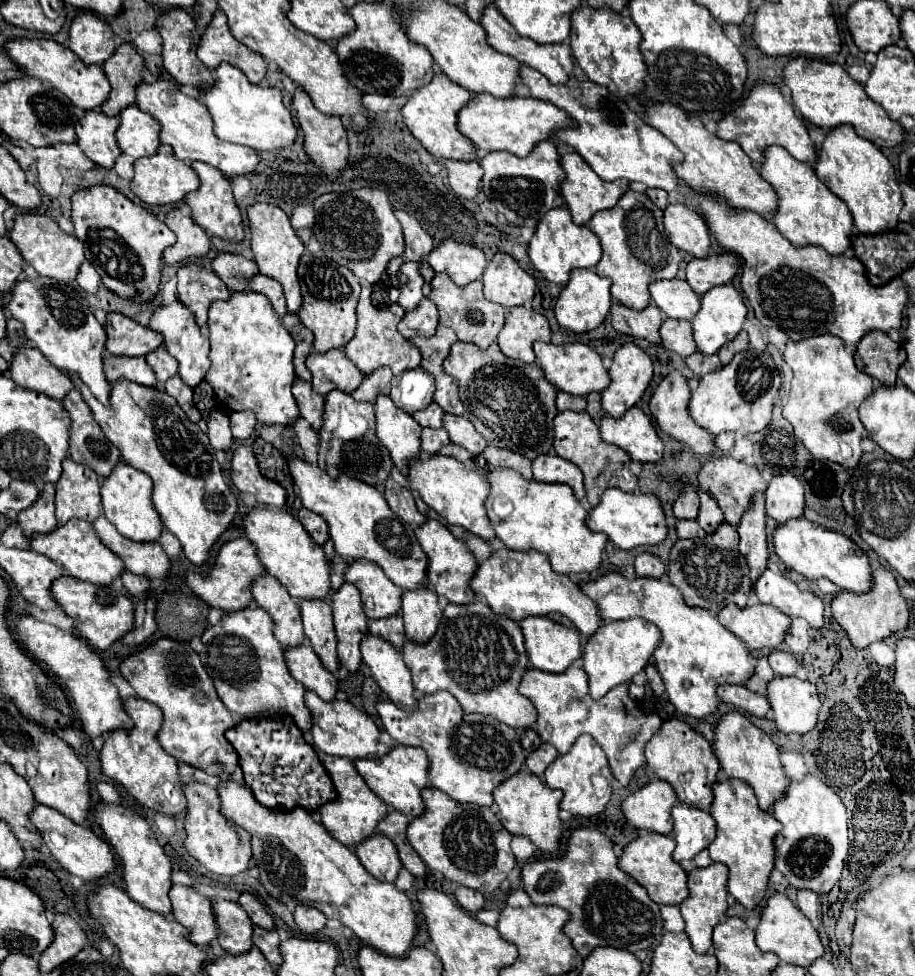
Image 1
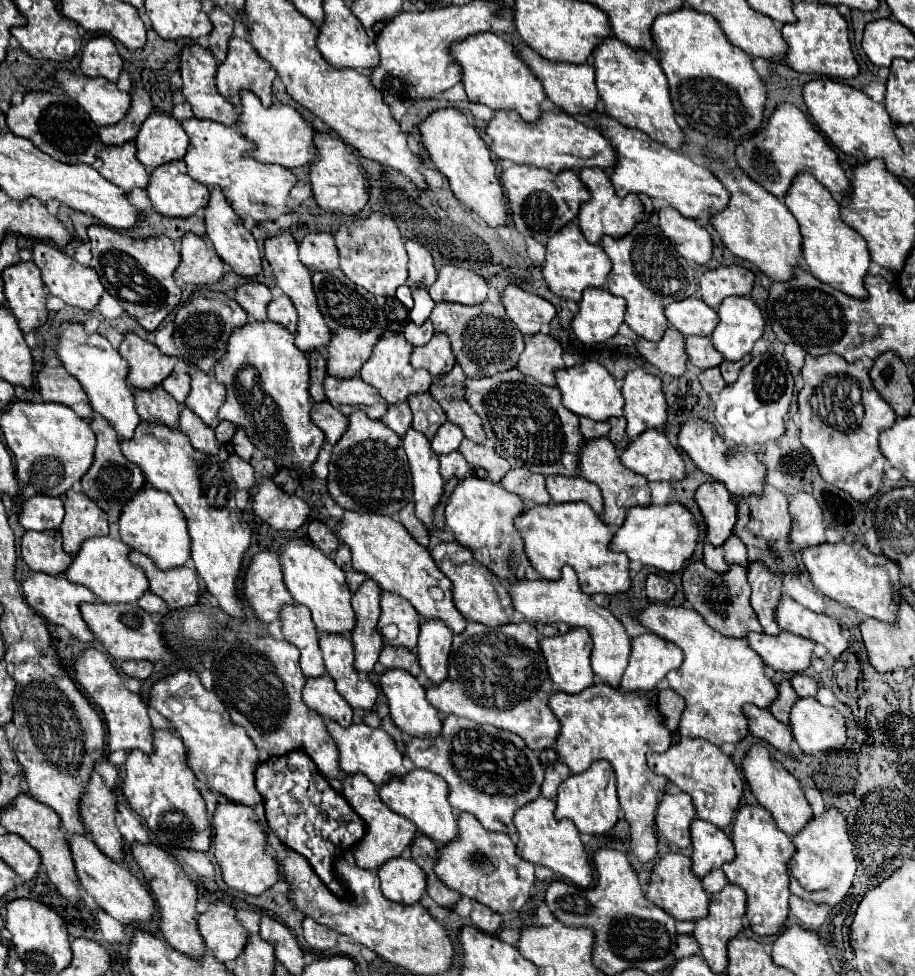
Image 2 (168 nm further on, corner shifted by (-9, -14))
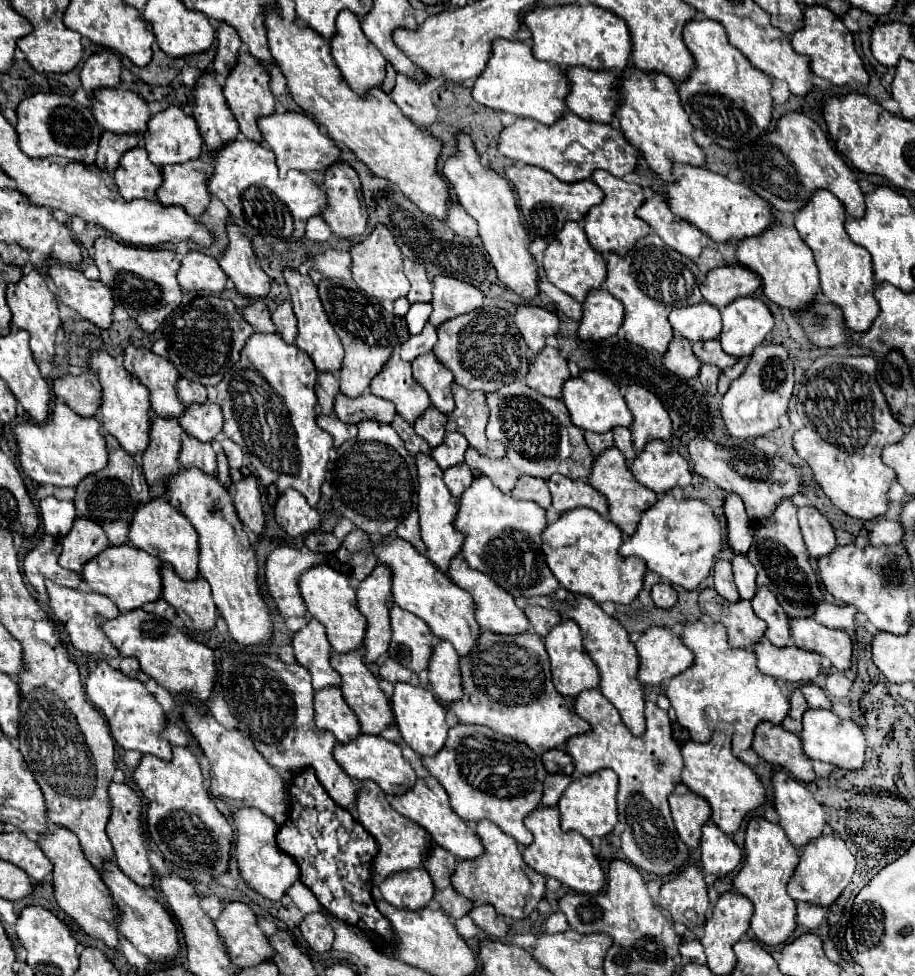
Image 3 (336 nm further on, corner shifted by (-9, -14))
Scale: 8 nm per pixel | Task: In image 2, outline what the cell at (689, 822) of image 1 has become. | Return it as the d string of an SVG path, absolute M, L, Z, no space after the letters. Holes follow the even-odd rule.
M695 820L691 824L691 840L693 840L693 874L703 878L711 870L721 868L721 864L731 862L735 858L735 848L729 836L709 824L705 820Z

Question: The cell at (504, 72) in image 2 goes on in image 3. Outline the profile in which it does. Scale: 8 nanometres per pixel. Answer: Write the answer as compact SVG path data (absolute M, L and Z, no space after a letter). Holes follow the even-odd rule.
M497 38L493 42L487 66L473 86L475 102L493 110L537 120L541 124L553 124L565 112L565 96L567 80L563 78L559 66L535 60L527 42L511 42L505 38Z

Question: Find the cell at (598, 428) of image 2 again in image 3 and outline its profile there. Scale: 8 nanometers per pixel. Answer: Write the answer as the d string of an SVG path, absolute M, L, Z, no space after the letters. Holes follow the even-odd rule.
M583 432L585 434L585 440L591 448L591 452L595 456L599 456L605 448L611 448L613 446L613 432L603 432L603 434L597 434L597 432Z

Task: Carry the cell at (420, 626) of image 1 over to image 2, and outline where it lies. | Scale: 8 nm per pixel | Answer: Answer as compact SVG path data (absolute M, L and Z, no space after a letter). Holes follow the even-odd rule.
M427 620L421 624L417 658L431 684L441 684L447 678L451 640L453 632L441 620Z

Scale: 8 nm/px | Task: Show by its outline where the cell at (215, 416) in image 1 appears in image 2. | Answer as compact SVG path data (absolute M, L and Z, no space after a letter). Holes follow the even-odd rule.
M231 454L229 456L229 466L231 466L231 474L233 474L233 480L235 480L237 488L251 492L253 486L255 486L255 476L253 476L251 464L245 462L245 460L241 460L239 456Z

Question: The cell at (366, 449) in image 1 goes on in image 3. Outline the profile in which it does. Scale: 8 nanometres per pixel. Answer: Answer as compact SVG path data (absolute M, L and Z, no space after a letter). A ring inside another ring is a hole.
M361 420L357 424L359 434L353 440L347 440L337 448L337 460L333 468L333 496L331 506L339 516L349 518L359 530L367 534L391 534L397 524L407 516L407 512L415 510L417 506L417 470L415 470L415 458L409 458L409 452L403 446L403 440L399 434L389 426L375 420Z

